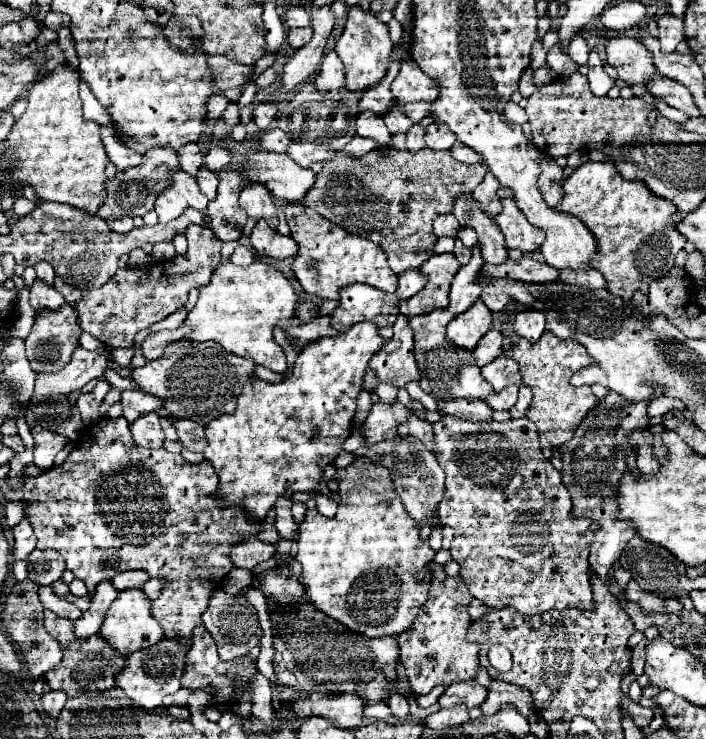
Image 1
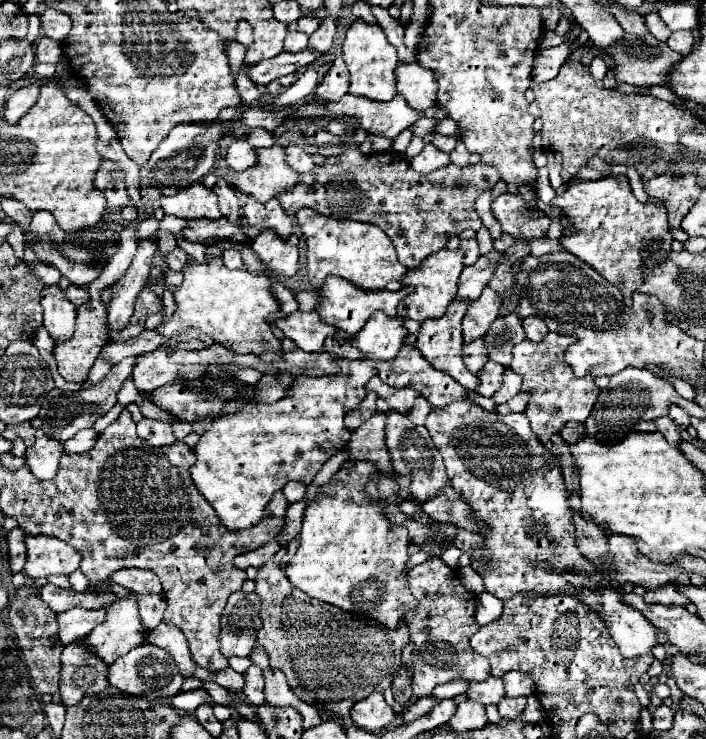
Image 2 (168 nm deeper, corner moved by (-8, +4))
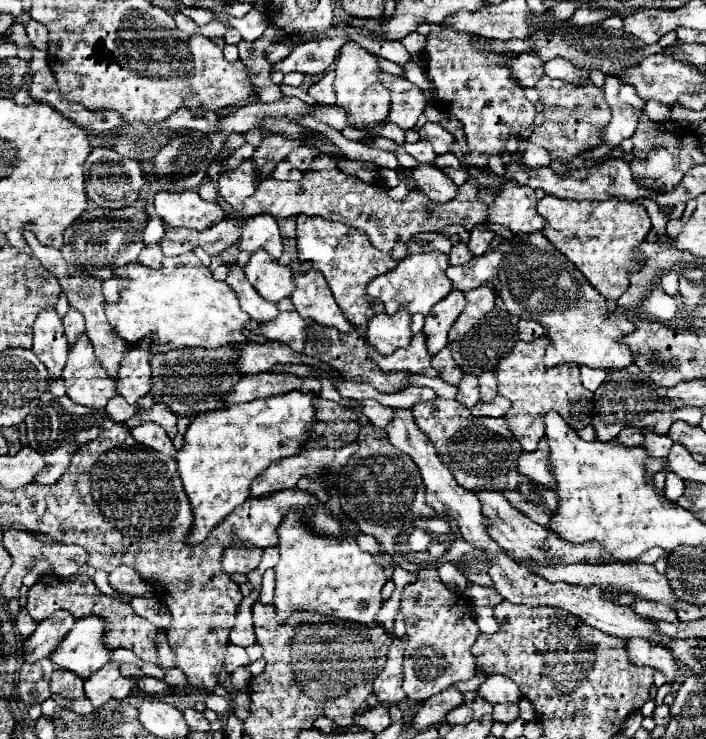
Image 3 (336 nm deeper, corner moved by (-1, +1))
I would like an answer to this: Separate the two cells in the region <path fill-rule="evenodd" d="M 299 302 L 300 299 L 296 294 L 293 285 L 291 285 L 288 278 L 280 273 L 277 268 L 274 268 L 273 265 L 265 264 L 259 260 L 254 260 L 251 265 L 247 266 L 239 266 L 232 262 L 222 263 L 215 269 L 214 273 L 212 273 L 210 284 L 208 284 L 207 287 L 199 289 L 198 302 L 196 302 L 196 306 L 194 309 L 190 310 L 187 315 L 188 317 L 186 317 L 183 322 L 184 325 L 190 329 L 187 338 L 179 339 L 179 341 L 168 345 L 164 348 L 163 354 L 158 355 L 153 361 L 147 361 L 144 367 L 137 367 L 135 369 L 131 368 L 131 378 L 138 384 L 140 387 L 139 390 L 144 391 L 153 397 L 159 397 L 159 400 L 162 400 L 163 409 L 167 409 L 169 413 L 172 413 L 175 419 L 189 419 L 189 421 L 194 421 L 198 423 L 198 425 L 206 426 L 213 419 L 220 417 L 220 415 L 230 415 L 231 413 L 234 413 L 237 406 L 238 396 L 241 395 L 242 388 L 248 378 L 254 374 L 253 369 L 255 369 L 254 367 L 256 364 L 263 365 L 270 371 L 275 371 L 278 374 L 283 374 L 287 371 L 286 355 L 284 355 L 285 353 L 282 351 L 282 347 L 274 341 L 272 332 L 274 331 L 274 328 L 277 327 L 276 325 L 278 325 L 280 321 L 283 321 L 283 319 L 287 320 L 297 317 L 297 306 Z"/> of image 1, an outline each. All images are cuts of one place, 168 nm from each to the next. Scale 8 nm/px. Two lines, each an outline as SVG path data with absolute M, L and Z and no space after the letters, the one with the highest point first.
M259 260L247 266L222 263L212 273L210 284L199 289L198 302L183 322L190 329L186 339L218 343L238 357L283 374L287 371L287 358L272 332L283 319L297 317L299 302L293 285L273 265Z
M179 339L164 348L163 354L158 355L156 359L147 361L144 367L131 368L131 378L138 384L139 390L153 397L159 397L159 400L162 400L163 409L172 413L175 419L189 419L198 425L206 426L220 415L234 413L238 396L241 395L242 388L248 378L254 374L255 365L250 360L226 351L218 343Z

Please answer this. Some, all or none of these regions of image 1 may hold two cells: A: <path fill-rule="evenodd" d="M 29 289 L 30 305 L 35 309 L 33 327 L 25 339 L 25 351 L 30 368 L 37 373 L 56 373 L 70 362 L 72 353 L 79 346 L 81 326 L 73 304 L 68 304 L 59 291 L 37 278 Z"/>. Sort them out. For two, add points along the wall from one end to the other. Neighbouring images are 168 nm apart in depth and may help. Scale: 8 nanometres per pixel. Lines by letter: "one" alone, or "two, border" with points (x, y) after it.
A: two, border (66, 303), (54, 309), (42, 308), (36, 312)

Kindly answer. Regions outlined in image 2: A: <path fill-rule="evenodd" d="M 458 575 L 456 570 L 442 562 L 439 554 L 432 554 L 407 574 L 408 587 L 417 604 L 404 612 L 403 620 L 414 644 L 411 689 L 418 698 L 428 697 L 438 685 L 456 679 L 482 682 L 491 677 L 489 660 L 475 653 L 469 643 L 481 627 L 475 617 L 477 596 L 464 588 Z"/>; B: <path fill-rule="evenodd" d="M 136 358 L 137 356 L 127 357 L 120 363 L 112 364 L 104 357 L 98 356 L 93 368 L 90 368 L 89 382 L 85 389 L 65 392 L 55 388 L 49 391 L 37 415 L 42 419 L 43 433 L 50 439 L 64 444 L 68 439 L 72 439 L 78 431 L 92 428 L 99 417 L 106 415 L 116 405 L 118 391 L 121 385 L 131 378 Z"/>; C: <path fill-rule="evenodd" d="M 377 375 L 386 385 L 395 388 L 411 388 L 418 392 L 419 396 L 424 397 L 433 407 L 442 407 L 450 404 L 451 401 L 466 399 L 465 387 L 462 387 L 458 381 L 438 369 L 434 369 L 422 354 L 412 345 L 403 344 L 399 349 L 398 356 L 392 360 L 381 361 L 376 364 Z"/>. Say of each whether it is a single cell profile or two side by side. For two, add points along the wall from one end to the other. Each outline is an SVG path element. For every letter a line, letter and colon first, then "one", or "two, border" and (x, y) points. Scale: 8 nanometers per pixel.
A: one
B: two, border (113, 364), (97, 383), (88, 385)
C: one

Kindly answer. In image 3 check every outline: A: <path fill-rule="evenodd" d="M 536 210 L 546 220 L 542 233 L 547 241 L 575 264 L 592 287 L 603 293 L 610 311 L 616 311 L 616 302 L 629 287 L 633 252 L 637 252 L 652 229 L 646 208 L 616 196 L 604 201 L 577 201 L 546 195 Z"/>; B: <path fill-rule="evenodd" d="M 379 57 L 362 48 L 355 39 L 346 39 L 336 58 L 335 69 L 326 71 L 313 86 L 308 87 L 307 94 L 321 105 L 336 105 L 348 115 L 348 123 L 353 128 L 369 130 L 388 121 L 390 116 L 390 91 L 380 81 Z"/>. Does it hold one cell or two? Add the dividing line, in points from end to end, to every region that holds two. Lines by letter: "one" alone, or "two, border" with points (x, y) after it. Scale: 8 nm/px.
A: one
B: two, border (334, 70), (333, 90), (336, 104)

